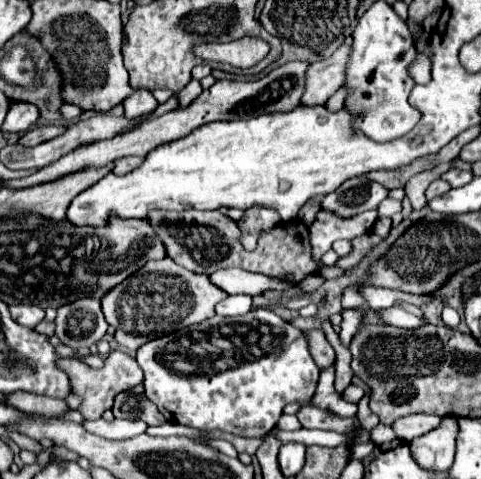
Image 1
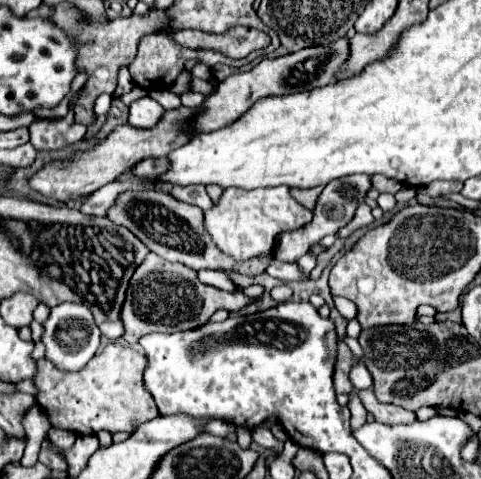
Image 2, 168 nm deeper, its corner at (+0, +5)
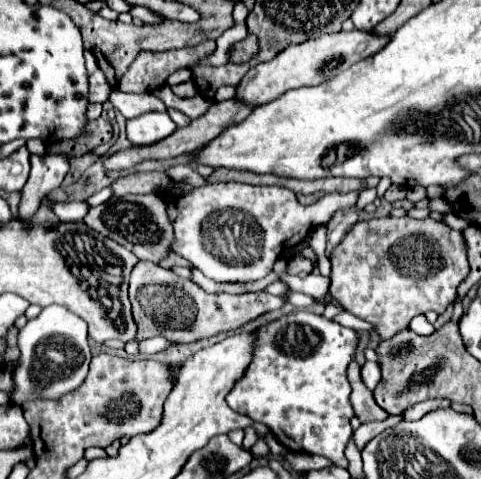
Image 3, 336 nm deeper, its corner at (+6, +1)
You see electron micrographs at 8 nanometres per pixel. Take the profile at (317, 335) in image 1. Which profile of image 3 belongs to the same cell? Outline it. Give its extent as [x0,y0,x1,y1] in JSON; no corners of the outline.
[348,360,388,422]

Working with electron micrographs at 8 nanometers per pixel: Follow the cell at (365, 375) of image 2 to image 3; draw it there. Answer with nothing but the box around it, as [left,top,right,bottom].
[360,362,380,390]

